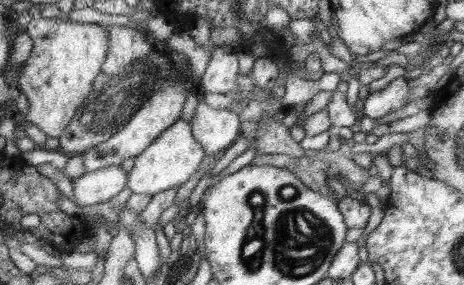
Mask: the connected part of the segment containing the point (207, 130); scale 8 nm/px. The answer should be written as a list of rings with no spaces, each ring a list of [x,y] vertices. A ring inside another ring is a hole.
[[[201,92],[199,102],[192,119],[193,135],[202,145],[206,154],[217,154],[233,145],[241,136],[239,114],[227,109],[209,107]]]

